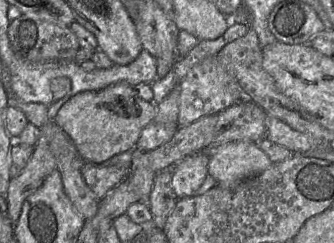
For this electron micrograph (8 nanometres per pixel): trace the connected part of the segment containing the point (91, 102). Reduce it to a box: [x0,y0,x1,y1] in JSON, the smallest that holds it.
[53,83,155,164]

